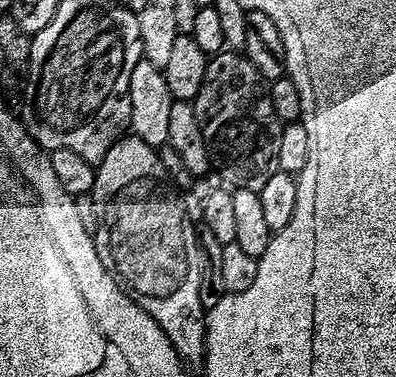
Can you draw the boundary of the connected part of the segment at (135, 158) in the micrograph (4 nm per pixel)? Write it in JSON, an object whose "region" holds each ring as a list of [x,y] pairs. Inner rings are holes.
{"region":[[[133,135],[115,141],[97,166],[94,189],[106,189],[106,205],[104,201],[100,217],[110,248],[108,261],[119,282],[165,333],[205,334],[207,314],[200,303],[202,249],[198,246],[198,229],[187,217],[183,194],[161,165],[155,146]]]}

